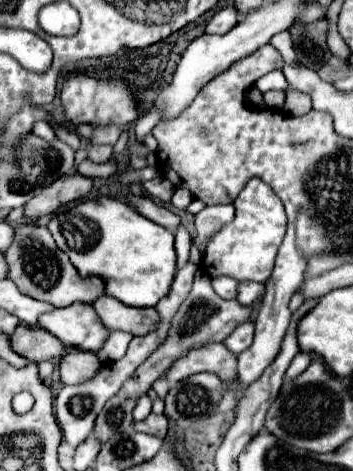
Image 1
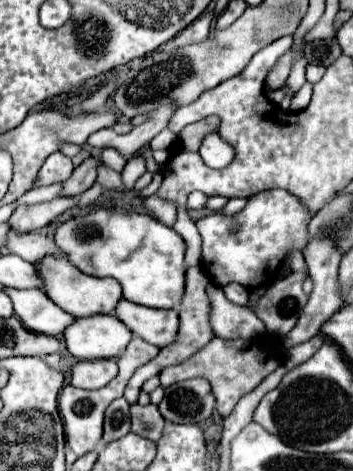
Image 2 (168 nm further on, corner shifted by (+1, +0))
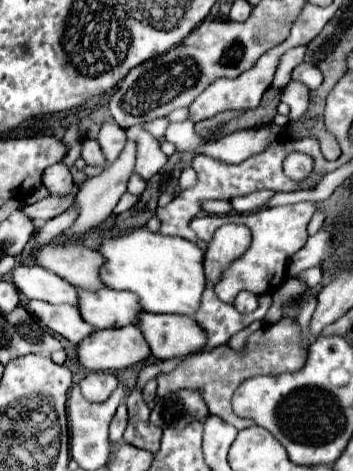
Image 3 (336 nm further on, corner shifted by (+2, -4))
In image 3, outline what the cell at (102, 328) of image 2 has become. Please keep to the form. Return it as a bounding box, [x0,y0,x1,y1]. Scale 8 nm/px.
[77,326,149,372]

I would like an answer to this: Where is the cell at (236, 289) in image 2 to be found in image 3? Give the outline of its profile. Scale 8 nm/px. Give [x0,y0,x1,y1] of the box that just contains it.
[233,290,257,314]

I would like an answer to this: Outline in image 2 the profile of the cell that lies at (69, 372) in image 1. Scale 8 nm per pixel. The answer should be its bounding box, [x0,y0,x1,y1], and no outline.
[72,360,118,390]

